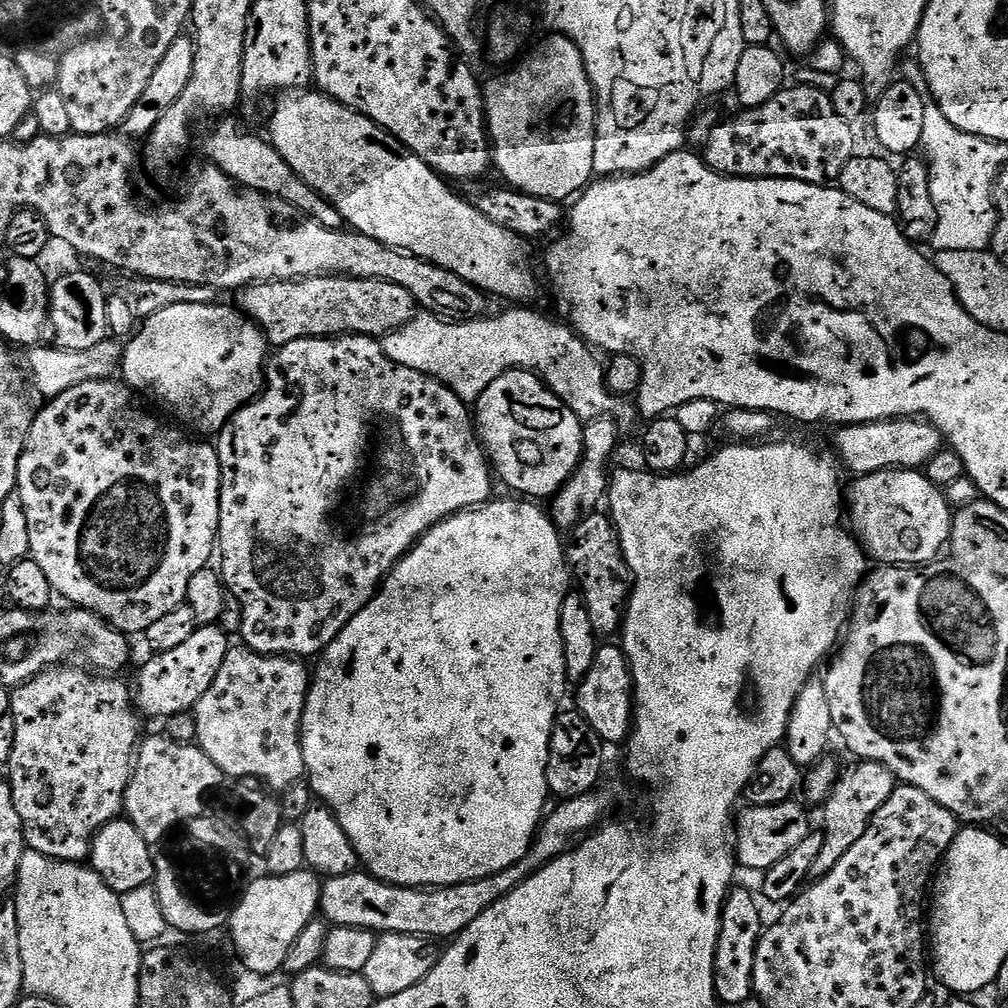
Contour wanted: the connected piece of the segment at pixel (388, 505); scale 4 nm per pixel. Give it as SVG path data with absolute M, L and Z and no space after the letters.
M345 334L345 335L343 335L343 336L337 336L337 337L335 337L335 338L317 338L317 337L315 337L315 336L308 336L308 337L307 337L307 338L305 338L305 340L295 340L295 341L294 341L294 342L290 342L290 343L289 343L289 344L281 344L281 345L279 345L279 347L277 347L277 348L276 348L276 349L275 349L275 352L274 352L274 355L273 355L273 356L272 356L272 357L271 357L271 359L269 359L269 361L268 361L268 363L267 363L267 365L266 365L266 387L265 387L265 388L264 388L264 389L263 389L263 391L261 391L261 393L260 393L260 395L259 395L259 396L257 396L257 397L256 397L256 399L255 399L255 400L252 400L252 401L251 401L251 402L249 402L249 403L248 403L248 404L246 404L246 405L244 405L244 407L242 407L242 408L239 408L239 409L238 409L238 410L237 410L237 411L236 411L236 413L235 413L235 414L234 414L234 415L233 415L233 416L231 416L231 417L230 417L230 418L229 418L229 420L228 420L228 425L227 425L227 426L225 426L225 428L223 428L223 429L222 429L222 430L221 430L221 431L220 431L220 433L218 433L218 439L217 439L217 440L220 440L220 441L218 441L218 442L217 442L217 441L215 441L215 444L214 444L214 447L215 447L215 449L216 449L216 453L217 453L217 454L218 454L218 455L220 455L220 534L219 534L219 537L218 537L218 560L219 560L219 556L220 556L220 564L219 564L219 563L218 563L218 571L219 571L219 573L220 573L220 575L221 575L221 577L222 577L222 579L223 579L223 582L224 582L224 586L225 586L225 589L227 589L227 591L228 591L228 592L229 592L229 593L230 593L230 596L231 596L231 599L232 599L232 596L233 596L233 598L234 598L234 599L236 599L236 600L237 600L237 601L236 601L236 600L233 600L233 601L235 601L235 603L236 603L236 604L237 604L237 605L238 605L238 607L239 607L239 610L240 610L240 613L241 613L241 614L242 614L242 622L241 622L241 623L240 623L240 630L239 630L239 633L238 633L238 636L239 636L239 639L240 639L240 638L242 638L242 639L244 639L244 640L241 640L241 641L243 641L243 643L244 643L244 644L245 644L245 645L247 645L247 647L250 647L250 648L253 648L253 650L254 650L254 651L255 651L255 652L261 652L261 654L263 654L263 656L286 656L286 657L289 657L289 658L305 658L305 657L304 657L304 656L313 656L313 658L316 658L316 657L319 657L319 656L320 656L320 655L321 655L321 653L323 653L323 651L324 651L324 649L325 649L325 648L327 648L327 647L328 647L328 643L330 643L330 641L332 641L332 639L333 639L333 638L334 638L334 637L335 637L335 636L336 636L336 635L337 635L337 634L338 634L338 633L340 633L340 631L341 631L341 630L342 630L342 629L344 629L344 628L345 628L345 627L346 627L346 626L347 626L347 624L348 624L348 623L349 623L349 622L351 622L351 620L352 620L352 619L354 619L354 617L356 617L356 616L357 616L357 615L358 615L358 613L360 613L360 612L361 612L361 610L362 610L362 609L364 609L364 607L366 607L366 605L367 605L367 604L368 604L368 603L369 603L369 602L371 602L371 601L372 601L372 597L373 597L373 596L375 596L375 595L376 595L376 593L377 593L377 591L378 591L378 589L379 589L379 587L380 587L380 585L381 585L381 584L383 584L383 583L384 583L384 577L385 577L385 576L387 576L387 575L388 575L388 573L389 573L389 572L391 572L391 570L392 570L392 568L393 568L393 567L394 567L394 566L395 566L395 565L396 565L396 563L397 563L397 562L399 562L399 561L400 561L400 560L401 560L401 558L402 558L402 557L404 557L404 556L406 556L406 555L408 555L408 552L409 552L409 551L410 551L410 549L412 549L412 546L413 546L413 544L415 544L415 543L416 543L416 541L417 541L417 540L419 540L419 539L420 539L420 537L422 537L422 536L425 536L425 535L426 535L426 534L427 534L427 533L428 533L428 532L429 532L429 531L430 531L430 530L431 530L431 528L433 528L433 527L434 527L434 525L436 525L436 524L441 524L441 522L442 522L442 521L443 521L443 520L446 520L446 519L448 519L448 517L449 517L449 516L454 516L454 515L456 515L456 513L457 513L457 512L467 512L467 511L468 511L468 509L469 509L469 508L478 508L478 507L481 507L481 506L483 506L483 505L485 505L485 504L487 504L487 503L489 503L489 500L490 500L490 497L491 497L491 496L492 496L492 495L493 495L493 493L492 493L492 494L491 494L491 492L492 492L492 480L493 480L493 484L494 484L494 476L493 476L493 473L492 473L492 472L491 472L491 471L490 471L490 461L489 461L489 459L488 459L488 457L487 457L487 455L486 455L486 453L485 453L485 450L484 450L484 446L483 446L483 444L481 444L481 442L480 442L480 438L479 438L479 435L478 435L478 429L477 429L477 427L476 427L476 425L475 425L475 423L474 423L474 416L473 416L473 413L472 413L472 412L471 412L471 411L470 411L470 408L469 408L469 405L468 405L468 404L467 404L467 403L465 403L465 401L462 401L462 400L459 400L459 398L457 398L457 397L456 397L456 396L455 396L455 395L454 395L454 394L453 394L453 393L452 393L452 391L450 391L450 389L448 389L448 388L447 388L447 386L446 386L446 385L445 385L445 384L439 384L439 382L438 382L438 381L436 381L436 380L433 380L433 379L432 379L432 377L430 377L430 376L424 376L424 375L423 375L423 374L422 374L422 373L421 373L421 372L415 372L415 371L414 371L414 370L410 370L410 369L409 369L409 368L407 368L407 367L406 367L406 366L398 366L398 365L397 365L397 364L396 364L396 363L394 363L394 362L393 362L393 361L392 361L392 359L390 359L390 358L389 358L389 356L388 356L388 355L387 355L387 354L386 354L386 353L384 353L384 345L383 345L383 343L381 343L381 341L380 341L380 340L379 340L379 339L376 339L376 338L373 338L373 337L370 337L370 336L357 336L357 335L355 335L355 334Z

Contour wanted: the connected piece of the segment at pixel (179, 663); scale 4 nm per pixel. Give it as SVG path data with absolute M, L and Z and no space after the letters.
M215 624L197 626L190 639L174 650L149 655L149 660L140 668L140 677L134 683L134 704L145 717L164 716L171 718L191 713L196 703L210 690L218 670L230 647L229 633Z

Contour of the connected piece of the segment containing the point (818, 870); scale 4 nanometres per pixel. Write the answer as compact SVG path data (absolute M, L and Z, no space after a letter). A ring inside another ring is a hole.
M873 760L856 762L853 768L848 768L845 772L843 769L839 773L835 787L822 804L824 841L810 873L813 881L821 880L823 876L830 874L830 870L834 870L834 866L838 866L838 862L842 862L842 857L853 848L858 838L862 838L862 834L866 834L866 830L872 825L874 814L878 814L878 810L886 806L890 794L897 787L898 781L892 772L886 770L886 766L875 764Z

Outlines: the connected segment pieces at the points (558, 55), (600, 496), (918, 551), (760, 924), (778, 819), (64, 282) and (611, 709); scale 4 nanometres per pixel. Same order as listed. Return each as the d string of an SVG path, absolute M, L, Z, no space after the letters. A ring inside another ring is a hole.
M552 34L549 37L545 44L538 45L528 57L525 55L512 66L517 68L509 67L505 76L496 76L486 84L484 115L490 137L490 156L495 171L497 168L504 175L503 183L526 195L564 202L567 196L572 198L583 192L594 176L596 98L580 47L568 36Z
M599 416L583 425L584 452L580 456L580 464L576 472L560 487L551 501L550 515L556 527L561 530L571 530L581 524L587 516L593 515L596 508L605 499L610 483L610 467L608 459L616 452L616 443L620 440L620 428L612 416Z
M898 468L890 472L856 476L853 481L852 489L849 487L846 492L850 505L850 528L861 549L880 560L876 562L884 566L923 566L933 563L949 547L954 509L948 505L947 495L934 486L923 471Z
M733 887L722 910L720 937L714 954L714 990L721 1005L744 1004L753 999L754 958L765 927L766 920L760 917L755 898L744 888Z
M795 799L782 802L778 806L745 807L735 817L736 858L741 869L753 868L757 874L767 872L774 862L782 862L794 846L799 846L814 831L814 824L808 821L808 812Z
M68 272L65 276L53 279L46 301L50 332L56 335L55 347L66 350L90 350L98 342L109 339L106 322L106 306L109 293L88 272Z
M604 642L594 654L594 666L590 666L590 674L579 681L576 692L576 704L581 716L590 722L590 726L599 734L605 745L623 745L630 735L634 715L634 697L632 694L632 669L624 656L623 647L616 642Z

